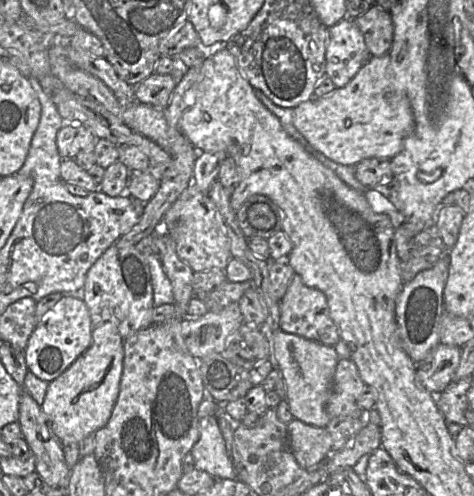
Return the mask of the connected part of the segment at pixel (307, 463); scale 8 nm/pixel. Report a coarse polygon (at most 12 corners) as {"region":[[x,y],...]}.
{"region":[[287,424],[293,455],[303,469],[332,453],[326,428]]}

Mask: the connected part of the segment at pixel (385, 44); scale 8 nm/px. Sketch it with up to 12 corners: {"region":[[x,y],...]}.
{"region":[[371,6],[354,22],[369,58],[388,54],[394,25]]}

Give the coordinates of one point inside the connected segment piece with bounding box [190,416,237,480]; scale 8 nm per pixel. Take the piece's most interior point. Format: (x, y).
(210, 455)

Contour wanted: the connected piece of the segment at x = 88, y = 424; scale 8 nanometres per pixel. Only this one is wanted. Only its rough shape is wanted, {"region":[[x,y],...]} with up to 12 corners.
{"region":[[114,322],[49,383],[42,411],[79,444],[108,423],[124,340]]}

